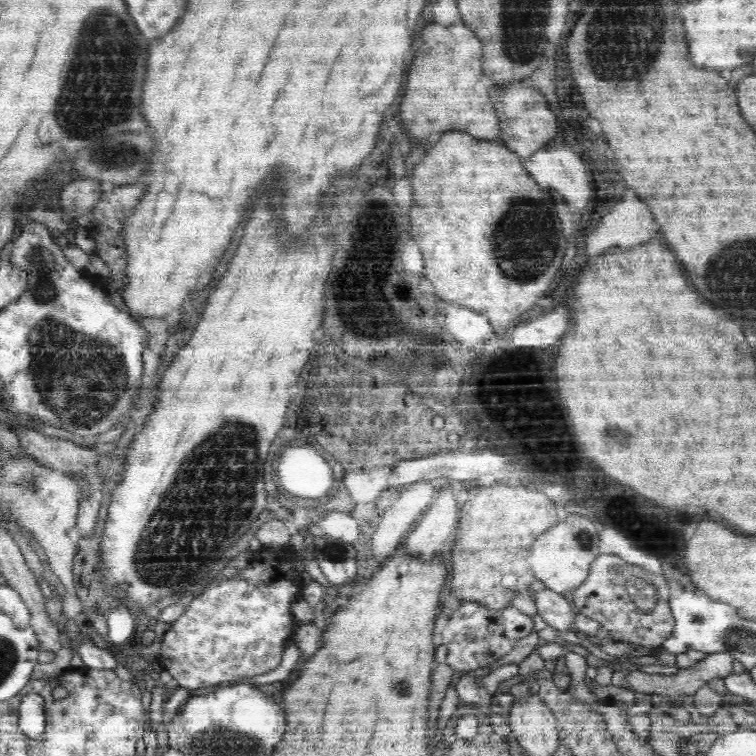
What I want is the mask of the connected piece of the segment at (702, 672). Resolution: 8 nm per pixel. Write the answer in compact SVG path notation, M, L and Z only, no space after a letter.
M716 652L707 655L701 661L698 661L687 669L679 669L676 674L663 675L663 674L648 674L639 671L638 668L631 670L626 678L626 686L633 691L648 693L648 694L661 694L663 697L669 696L673 702L680 704L684 696L692 696L702 688L704 684L709 683L712 679L726 678L730 673L738 668L736 661L730 653Z

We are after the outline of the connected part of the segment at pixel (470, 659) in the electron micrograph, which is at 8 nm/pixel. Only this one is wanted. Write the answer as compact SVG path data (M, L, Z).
M464 601L449 620L441 635L441 643L447 648L446 662L456 672L472 671L488 666L491 660L506 656L518 640L526 638L534 631L532 617L512 605L500 610L492 610L478 603Z

